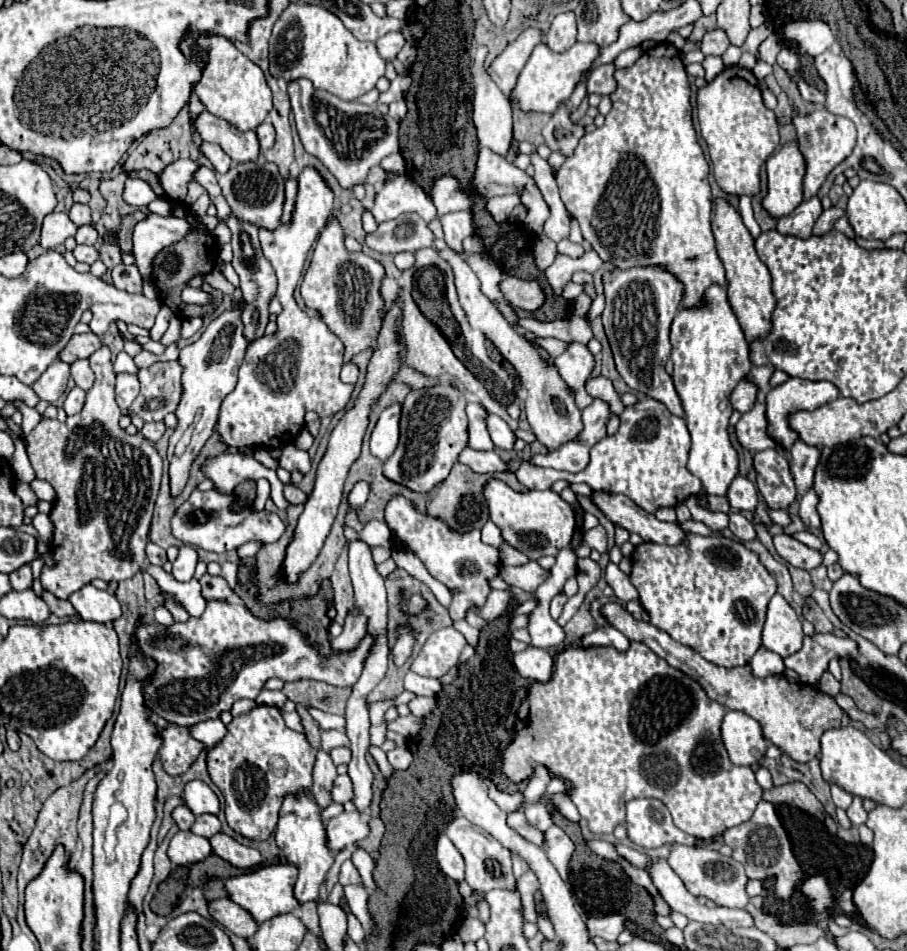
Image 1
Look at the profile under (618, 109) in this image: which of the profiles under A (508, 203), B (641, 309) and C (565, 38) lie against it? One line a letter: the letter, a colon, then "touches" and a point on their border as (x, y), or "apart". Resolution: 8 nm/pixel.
A: apart
B: touches (663, 267)
C: apart

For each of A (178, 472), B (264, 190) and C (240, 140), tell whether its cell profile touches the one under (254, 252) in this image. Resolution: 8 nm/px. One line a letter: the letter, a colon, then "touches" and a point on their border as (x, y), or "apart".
A: touches (242, 325)
B: touches (245, 221)
C: apart

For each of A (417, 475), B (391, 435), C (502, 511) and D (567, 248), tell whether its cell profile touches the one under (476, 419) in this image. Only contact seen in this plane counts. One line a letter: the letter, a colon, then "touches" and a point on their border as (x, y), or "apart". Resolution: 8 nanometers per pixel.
A: touches (466, 422)
B: apart
C: apart
D: apart

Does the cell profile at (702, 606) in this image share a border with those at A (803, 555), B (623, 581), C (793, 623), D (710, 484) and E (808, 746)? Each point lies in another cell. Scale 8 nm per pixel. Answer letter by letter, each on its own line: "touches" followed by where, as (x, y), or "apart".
A: apart
B: touches (634, 586)
C: touches (764, 619)
D: apart
E: touches (694, 649)

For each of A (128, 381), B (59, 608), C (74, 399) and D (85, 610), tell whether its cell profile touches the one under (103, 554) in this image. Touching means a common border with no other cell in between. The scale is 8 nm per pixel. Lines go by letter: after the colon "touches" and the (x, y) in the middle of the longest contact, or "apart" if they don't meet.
A: touches (114, 394)
B: touches (55, 595)
C: touches (81, 408)
D: touches (78, 589)

